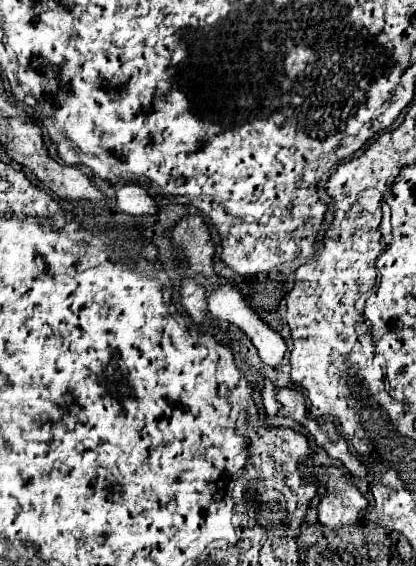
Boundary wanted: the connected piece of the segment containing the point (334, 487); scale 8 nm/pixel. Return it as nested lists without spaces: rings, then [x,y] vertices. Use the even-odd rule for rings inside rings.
[[[322,465],[318,467],[318,475],[314,473],[312,479],[320,483],[324,481],[326,485],[326,493],[318,503],[318,521],[322,525],[336,529],[358,521],[368,501],[340,467]]]

